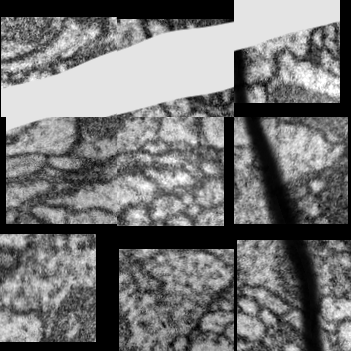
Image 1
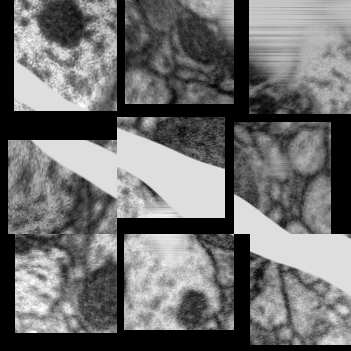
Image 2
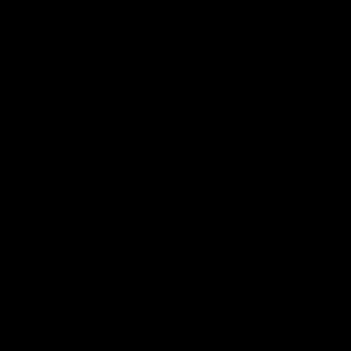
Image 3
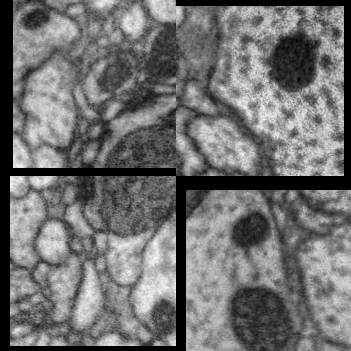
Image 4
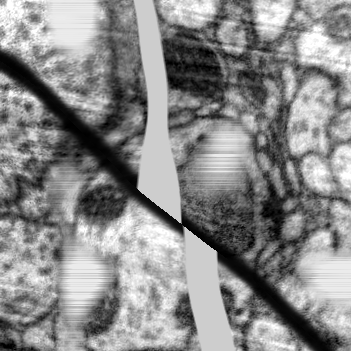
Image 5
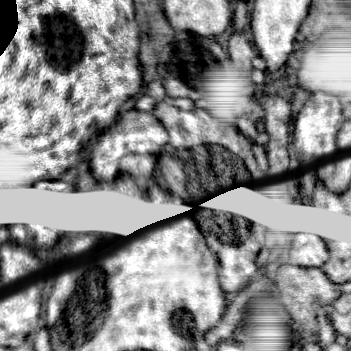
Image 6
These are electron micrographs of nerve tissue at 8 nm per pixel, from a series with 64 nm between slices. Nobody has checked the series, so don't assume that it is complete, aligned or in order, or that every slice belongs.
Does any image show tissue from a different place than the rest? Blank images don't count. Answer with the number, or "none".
1

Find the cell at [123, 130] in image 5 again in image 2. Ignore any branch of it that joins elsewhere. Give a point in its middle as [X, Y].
[163, 62]

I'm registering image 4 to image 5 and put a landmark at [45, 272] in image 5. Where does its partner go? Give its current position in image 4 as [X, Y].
[324, 292]

